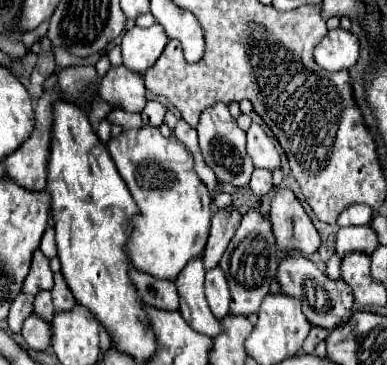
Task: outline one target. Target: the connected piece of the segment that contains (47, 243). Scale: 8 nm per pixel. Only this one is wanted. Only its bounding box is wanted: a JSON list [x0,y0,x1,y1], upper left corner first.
[40,228,56,258]

